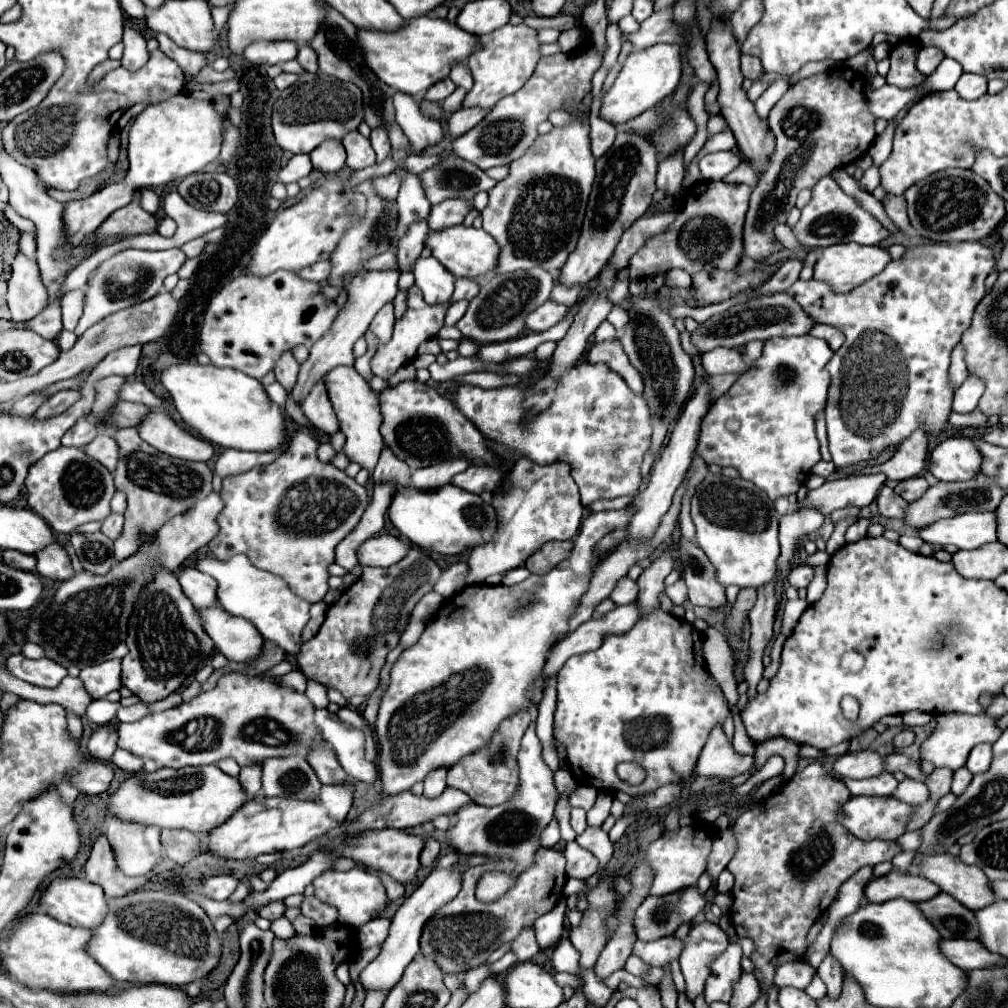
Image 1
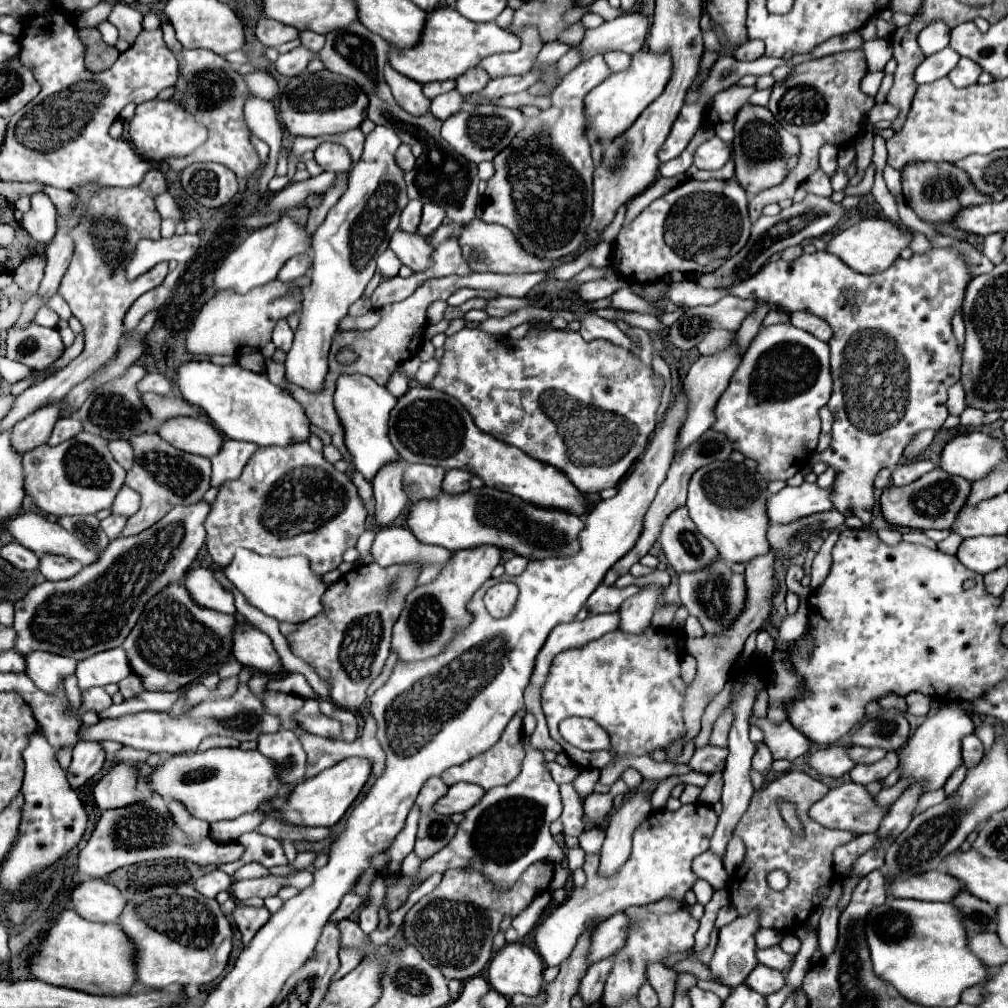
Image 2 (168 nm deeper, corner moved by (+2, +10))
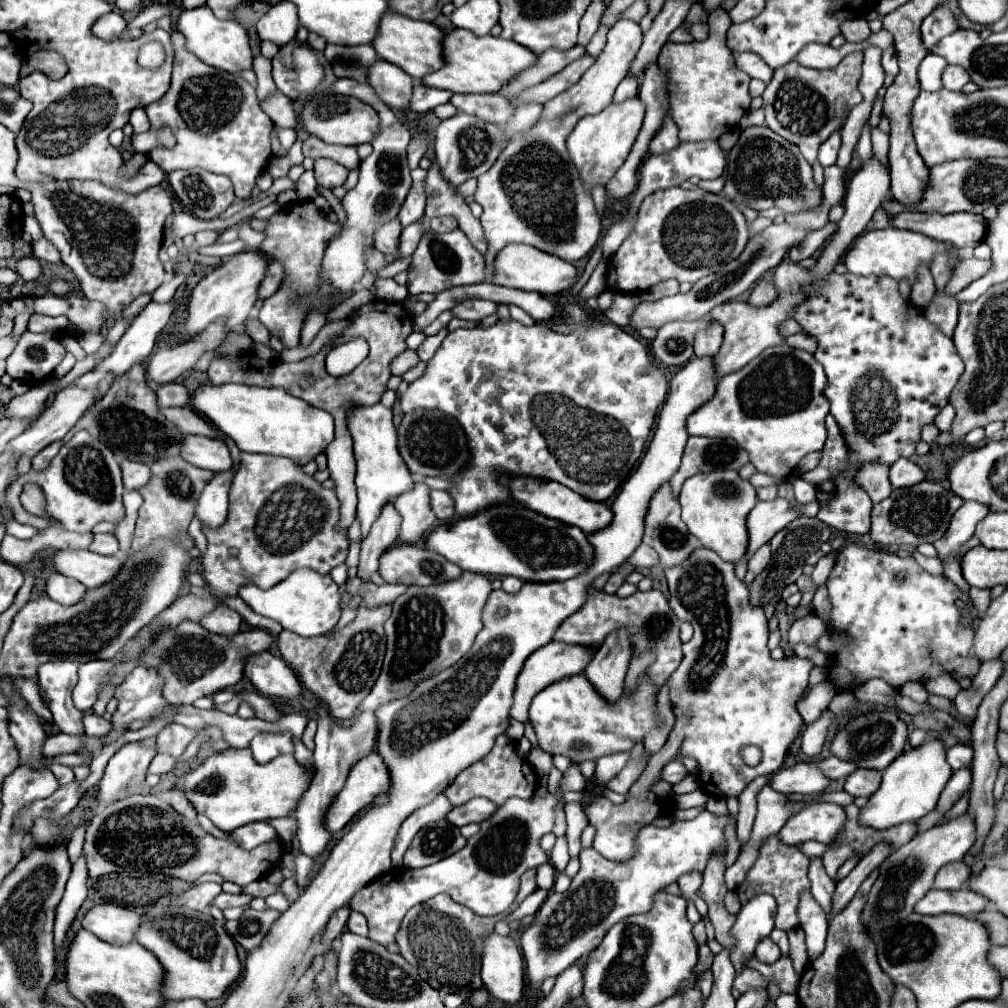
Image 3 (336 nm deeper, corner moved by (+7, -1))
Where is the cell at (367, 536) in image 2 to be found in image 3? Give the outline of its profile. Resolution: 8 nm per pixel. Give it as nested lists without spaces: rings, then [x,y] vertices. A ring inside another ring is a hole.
[[[381,403],[349,407],[347,425],[353,437],[353,451],[357,461],[357,477],[355,477],[357,495],[359,495],[357,515],[361,519],[361,534],[364,539],[369,535],[371,523],[377,519],[377,513],[381,513],[381,507],[387,501],[393,501],[403,491],[411,489],[413,477],[397,451],[397,433],[395,433],[391,409],[383,407]]]

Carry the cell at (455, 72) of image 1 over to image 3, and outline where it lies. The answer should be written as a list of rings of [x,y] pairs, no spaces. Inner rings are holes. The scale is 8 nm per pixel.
[[[471,93],[471,95],[453,95],[451,103],[469,115],[477,115],[489,123],[503,125],[513,117],[513,105],[501,97],[501,93]]]

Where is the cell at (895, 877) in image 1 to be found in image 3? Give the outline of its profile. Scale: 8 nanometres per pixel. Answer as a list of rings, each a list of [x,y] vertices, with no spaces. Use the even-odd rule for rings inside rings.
[[[931,889],[915,905],[915,911],[921,913],[921,915],[955,913],[955,915],[975,917],[977,911],[983,911],[985,907],[989,907],[989,901],[983,895],[977,895],[977,893],[969,891],[969,889],[959,889],[959,891],[939,891],[939,889]]]

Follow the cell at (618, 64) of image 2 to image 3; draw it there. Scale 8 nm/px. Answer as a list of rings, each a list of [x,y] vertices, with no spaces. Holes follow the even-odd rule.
[[[625,77],[625,79],[619,83],[613,101],[623,101],[623,99],[627,99],[627,97],[633,97],[633,95],[637,93],[637,89],[639,89],[639,83],[637,83],[633,77]]]

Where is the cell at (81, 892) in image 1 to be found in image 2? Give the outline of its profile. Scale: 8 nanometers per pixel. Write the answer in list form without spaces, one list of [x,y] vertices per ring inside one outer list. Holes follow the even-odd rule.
[[[86,880],[86,882],[82,882],[80,886],[76,886],[72,890],[72,902],[74,902],[74,910],[82,918],[86,918],[90,922],[106,922],[106,924],[110,924],[110,922],[118,922],[118,916],[124,912],[128,900],[116,886],[112,886],[108,882]]]

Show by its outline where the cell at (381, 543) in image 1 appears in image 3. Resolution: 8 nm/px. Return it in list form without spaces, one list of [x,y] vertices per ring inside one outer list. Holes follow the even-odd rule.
[[[399,543],[379,557],[379,575],[385,583],[433,585],[455,579],[461,575],[461,569],[433,551],[411,543]]]

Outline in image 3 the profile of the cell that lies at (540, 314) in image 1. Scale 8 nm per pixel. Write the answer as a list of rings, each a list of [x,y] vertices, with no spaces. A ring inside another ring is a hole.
[[[469,301],[469,303],[461,303],[461,307],[453,309],[453,313],[459,319],[481,321],[481,319],[497,313],[497,303],[493,303],[493,301]]]

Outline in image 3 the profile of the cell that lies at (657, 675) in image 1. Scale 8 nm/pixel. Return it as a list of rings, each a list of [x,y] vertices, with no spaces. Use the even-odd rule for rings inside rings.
[[[577,673],[539,691],[529,707],[529,719],[537,733],[541,749],[549,755],[565,755],[573,763],[597,761],[603,755],[631,751],[635,743],[643,741],[645,735],[649,735],[657,727],[659,717],[655,695],[657,687],[645,673],[641,673],[631,695],[623,695],[619,701],[609,703],[597,693],[597,689],[589,683],[589,679],[585,679],[583,673]],[[575,743],[585,743],[587,749],[575,751]]]

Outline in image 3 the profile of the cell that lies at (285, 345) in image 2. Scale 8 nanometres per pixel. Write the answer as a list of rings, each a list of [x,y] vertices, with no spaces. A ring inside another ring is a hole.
[[[295,201],[287,211],[279,211],[269,219],[269,227],[265,229],[265,241],[261,243],[259,251],[269,255],[275,261],[281,261],[285,265],[285,283],[281,289],[265,299],[259,321],[269,329],[269,333],[277,339],[281,339],[283,347],[297,347],[299,345],[299,331],[303,325],[303,317],[307,311],[315,305],[319,305],[317,299],[317,283],[319,283],[319,269],[323,251],[329,245],[329,237],[337,235],[339,223],[329,223],[323,219],[315,207],[313,201]]]

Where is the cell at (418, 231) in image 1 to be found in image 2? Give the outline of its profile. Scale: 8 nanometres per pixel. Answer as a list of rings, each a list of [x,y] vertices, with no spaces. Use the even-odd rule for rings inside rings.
[[[410,200],[408,206],[402,210],[400,216],[400,228],[406,232],[416,232],[422,216],[422,202],[420,200]]]

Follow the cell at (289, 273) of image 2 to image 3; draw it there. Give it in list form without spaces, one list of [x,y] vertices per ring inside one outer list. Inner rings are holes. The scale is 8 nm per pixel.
[[[271,261],[267,275],[259,287],[259,297],[261,299],[271,297],[275,291],[279,291],[279,287],[283,285],[283,279],[285,279],[285,267],[279,261]]]

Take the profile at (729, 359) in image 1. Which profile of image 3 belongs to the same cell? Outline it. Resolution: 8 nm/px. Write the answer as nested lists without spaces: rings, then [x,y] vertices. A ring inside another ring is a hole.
[[[711,321],[709,329],[697,333],[697,339],[693,343],[695,355],[697,357],[713,357],[713,355],[717,355],[721,343],[723,343],[723,327],[719,323]]]

